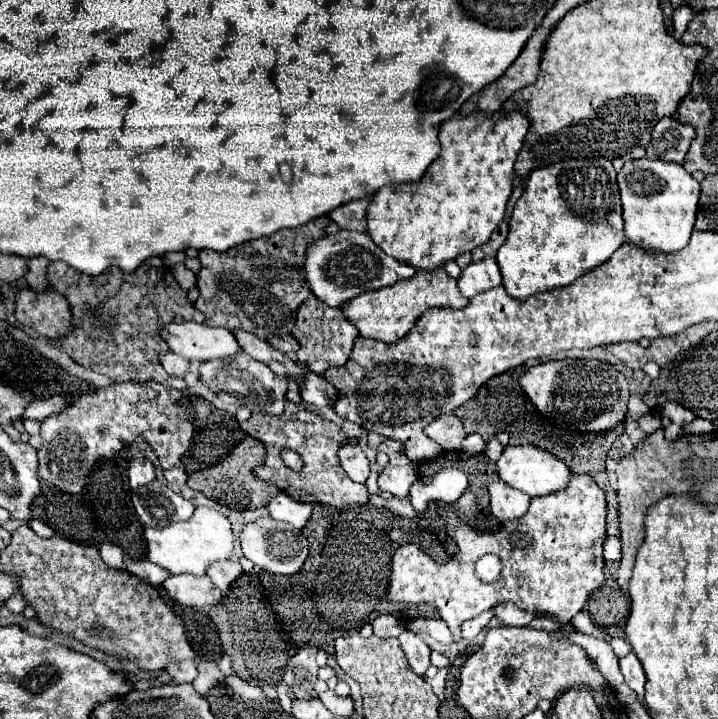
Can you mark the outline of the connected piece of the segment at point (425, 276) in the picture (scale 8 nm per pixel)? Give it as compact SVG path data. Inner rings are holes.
M435 268L433 272L417 272L415 276L401 280L393 286L359 294L355 296L355 300L347 300L341 312L351 324L355 324L361 338L373 338L391 344L403 338L427 308L463 308L467 306L467 302L469 300L461 296L457 282L447 276L443 268Z

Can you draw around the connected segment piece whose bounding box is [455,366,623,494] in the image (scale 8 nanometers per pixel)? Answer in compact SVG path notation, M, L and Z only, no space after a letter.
M519 366L515 370L509 370L505 374L499 374L495 378L491 378L487 384L483 384L477 392L477 396L473 398L473 402L467 402L463 406L459 406L455 410L455 414L459 416L459 420L465 426L467 434L479 432L485 440L489 440L491 436L499 434L499 432L507 432L509 436L517 436L517 438L525 438L527 442L539 446L541 450L551 452L553 456L557 456L559 460L563 460L573 474L589 474L595 478L595 482L611 494L611 486L607 480L607 472L605 472L605 456L609 452L609 448L613 446L613 442L617 440L617 436L623 434L623 424L615 426L613 430L609 430L607 434L599 434L595 438L585 436L585 432L575 432L571 428L559 428L549 424L545 418L541 418L541 414L537 412L537 408L531 404L531 400L527 398L527 394L523 392L519 378L525 374L525 366Z

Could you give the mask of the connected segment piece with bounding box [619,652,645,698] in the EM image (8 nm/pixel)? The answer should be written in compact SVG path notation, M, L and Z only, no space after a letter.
M629 652L625 658L619 660L621 662L621 672L625 676L625 682L629 688L633 688L637 692L639 698L643 698L643 686L645 686L645 672L641 662L637 660L637 656L633 652Z

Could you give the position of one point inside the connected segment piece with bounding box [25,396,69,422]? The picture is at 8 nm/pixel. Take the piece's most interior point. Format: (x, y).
(38, 409)

